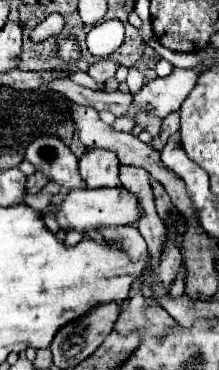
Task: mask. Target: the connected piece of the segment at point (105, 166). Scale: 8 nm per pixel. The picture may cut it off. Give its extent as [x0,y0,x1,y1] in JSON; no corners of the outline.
[80,150,120,188]

